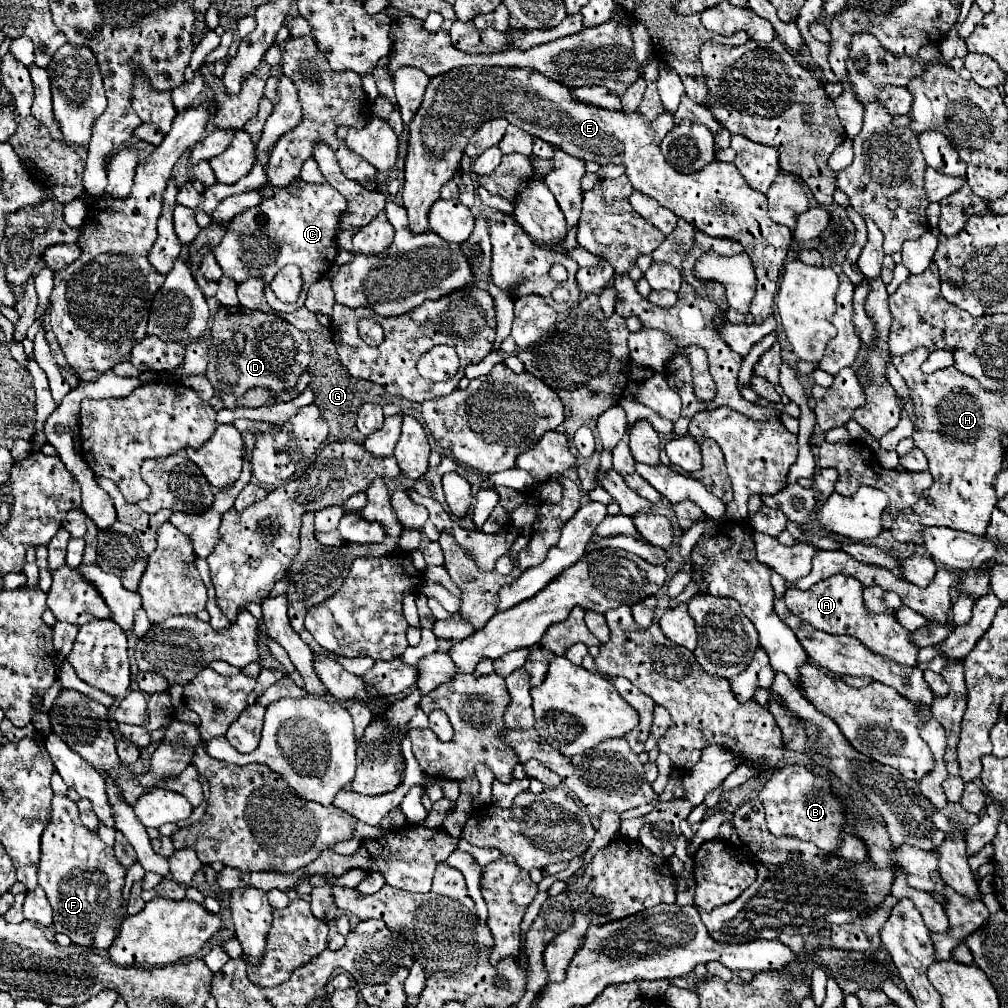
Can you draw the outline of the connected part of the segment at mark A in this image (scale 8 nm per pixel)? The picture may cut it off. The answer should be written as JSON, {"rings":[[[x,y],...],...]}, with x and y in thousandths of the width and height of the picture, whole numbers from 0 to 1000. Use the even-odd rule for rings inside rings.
{"rings":[[[830,569],[811,577],[803,585],[789,585],[783,583],[777,591],[781,603],[791,609],[795,615],[803,617],[807,623],[816,625],[820,629],[842,629],[860,639],[866,647],[880,651],[892,659],[908,661],[912,641],[904,635],[904,627],[892,619],[886,609],[868,609],[856,597],[856,581],[846,571]]]}

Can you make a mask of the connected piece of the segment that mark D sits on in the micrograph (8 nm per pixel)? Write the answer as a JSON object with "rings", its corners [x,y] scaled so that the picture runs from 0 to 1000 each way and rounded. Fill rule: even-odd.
{"rings":[[[219,304],[213,312],[207,337],[207,363],[203,373],[227,407],[239,405],[237,397],[249,385],[265,385],[269,395],[293,385],[309,357],[307,331],[295,327],[275,312],[263,312],[259,308],[247,308],[241,304]],[[231,329],[243,331],[241,347],[235,347]]]}

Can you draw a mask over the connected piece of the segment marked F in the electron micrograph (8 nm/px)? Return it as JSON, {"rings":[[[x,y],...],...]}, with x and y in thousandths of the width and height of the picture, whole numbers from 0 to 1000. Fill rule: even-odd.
{"rings":[[[53,790],[51,815],[45,819],[41,829],[41,855],[39,855],[39,879],[45,883],[53,899],[53,919],[57,925],[66,927],[72,937],[106,942],[114,933],[114,917],[120,901],[120,881],[124,877],[124,861],[112,847],[112,841],[102,837],[96,825],[86,823],[78,813],[78,804],[66,790]]]}

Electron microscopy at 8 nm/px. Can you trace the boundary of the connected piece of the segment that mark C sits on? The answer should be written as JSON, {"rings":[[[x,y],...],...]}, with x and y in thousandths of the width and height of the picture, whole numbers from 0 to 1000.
{"rings":[[[293,177],[289,187],[279,187],[271,196],[233,214],[219,242],[211,246],[211,254],[223,274],[233,280],[243,280],[247,274],[259,274],[263,278],[263,288],[269,288],[267,280],[281,264],[293,262],[299,266],[301,288],[305,290],[305,286],[313,278],[320,276],[332,262],[336,248],[334,218],[342,206],[342,196],[336,190],[330,190],[326,183],[313,185]]]}

